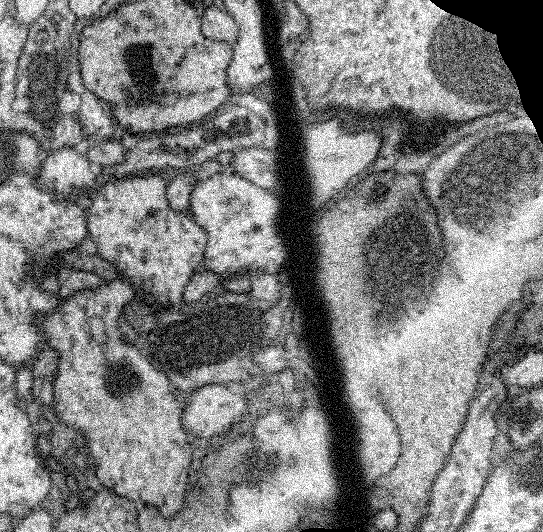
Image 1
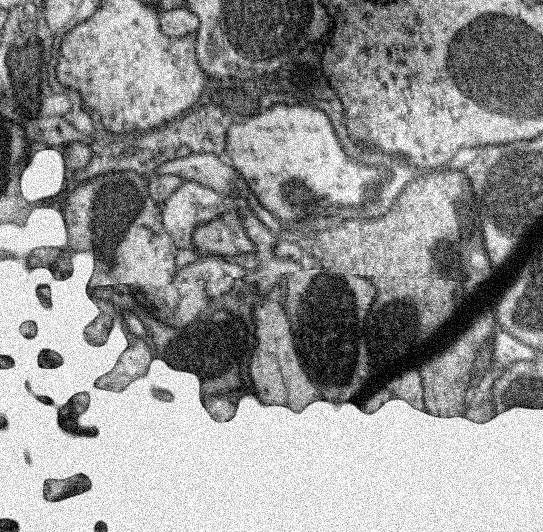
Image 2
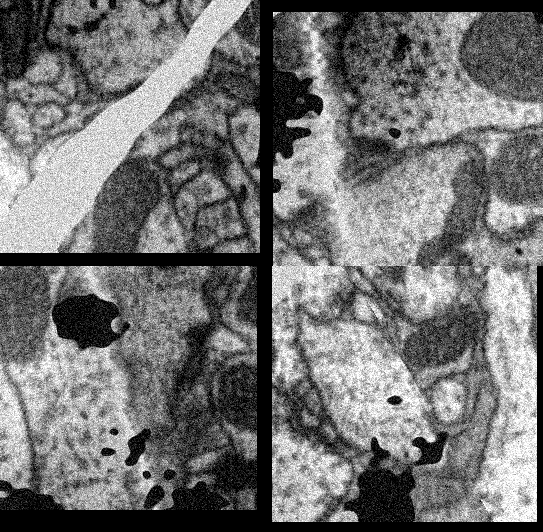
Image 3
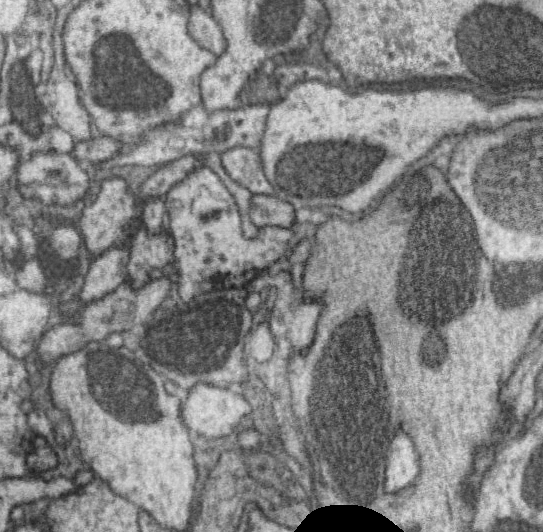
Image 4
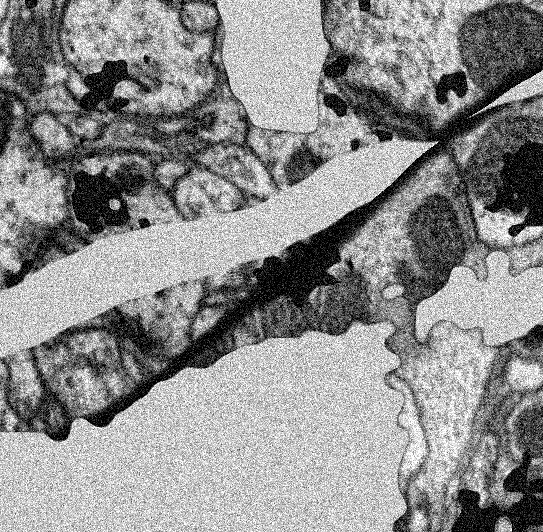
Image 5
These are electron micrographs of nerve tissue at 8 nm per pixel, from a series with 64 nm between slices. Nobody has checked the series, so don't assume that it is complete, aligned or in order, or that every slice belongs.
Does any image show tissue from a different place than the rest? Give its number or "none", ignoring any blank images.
none

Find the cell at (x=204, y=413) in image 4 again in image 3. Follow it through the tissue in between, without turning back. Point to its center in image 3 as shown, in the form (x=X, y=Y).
(x=449, y=399)

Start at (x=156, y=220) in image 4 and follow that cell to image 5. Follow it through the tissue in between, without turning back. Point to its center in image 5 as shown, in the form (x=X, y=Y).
(x=167, y=174)

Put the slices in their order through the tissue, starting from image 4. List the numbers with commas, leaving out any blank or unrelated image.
4, 1, 5, 2, 3

